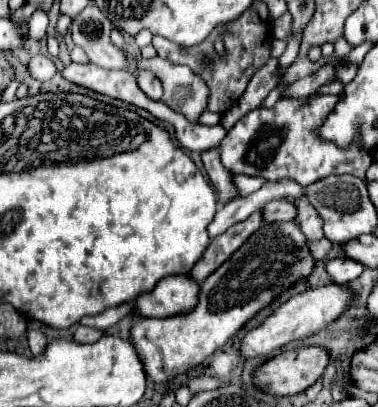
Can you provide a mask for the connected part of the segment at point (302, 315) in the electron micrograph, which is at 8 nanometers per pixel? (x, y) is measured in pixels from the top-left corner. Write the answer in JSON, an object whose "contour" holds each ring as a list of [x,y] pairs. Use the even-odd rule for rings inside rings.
{"contour":[[[324,285],[324,287],[316,287],[316,289],[306,289],[304,293],[298,293],[294,297],[290,297],[286,303],[282,303],[270,317],[264,319],[262,325],[250,329],[244,339],[242,339],[242,347],[240,353],[244,357],[256,357],[256,355],[266,355],[278,347],[284,347],[292,341],[300,341],[308,335],[318,333],[320,329],[324,329],[328,323],[336,321],[342,317],[342,313],[352,305],[356,297],[356,291],[352,291],[350,287],[342,287],[342,285]]]}

